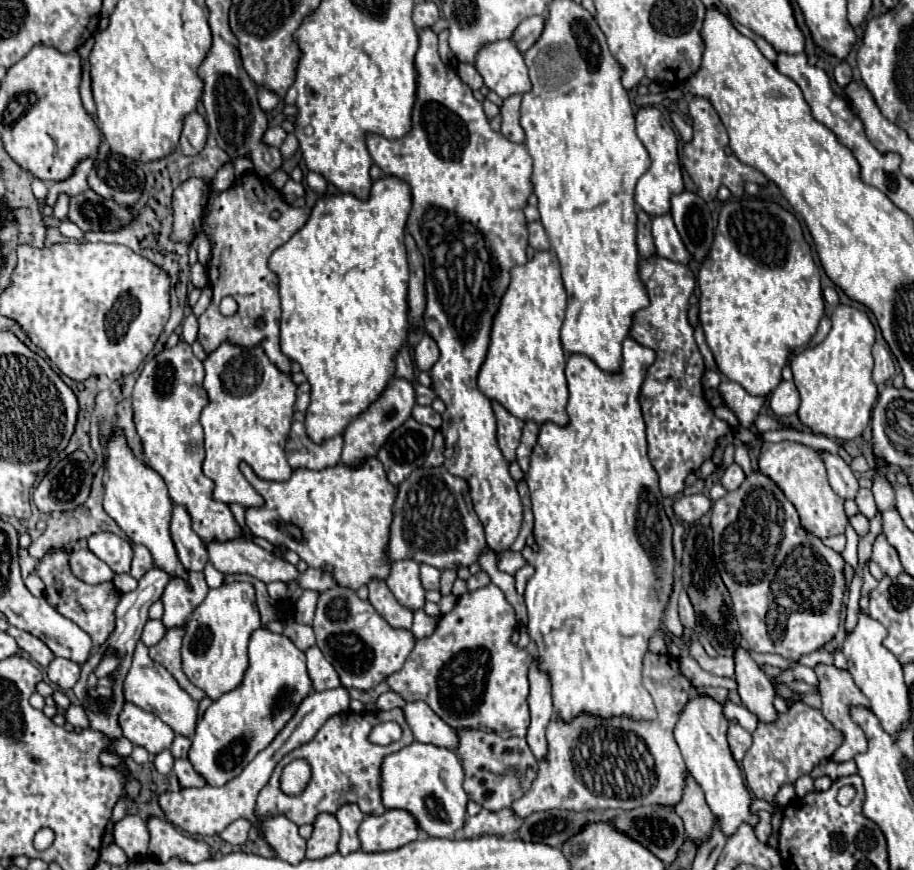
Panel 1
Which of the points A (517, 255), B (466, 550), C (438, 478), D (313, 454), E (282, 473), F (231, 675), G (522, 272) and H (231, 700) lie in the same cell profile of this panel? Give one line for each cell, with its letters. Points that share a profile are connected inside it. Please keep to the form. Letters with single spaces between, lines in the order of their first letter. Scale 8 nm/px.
A
B C
D
E
F
G
H

